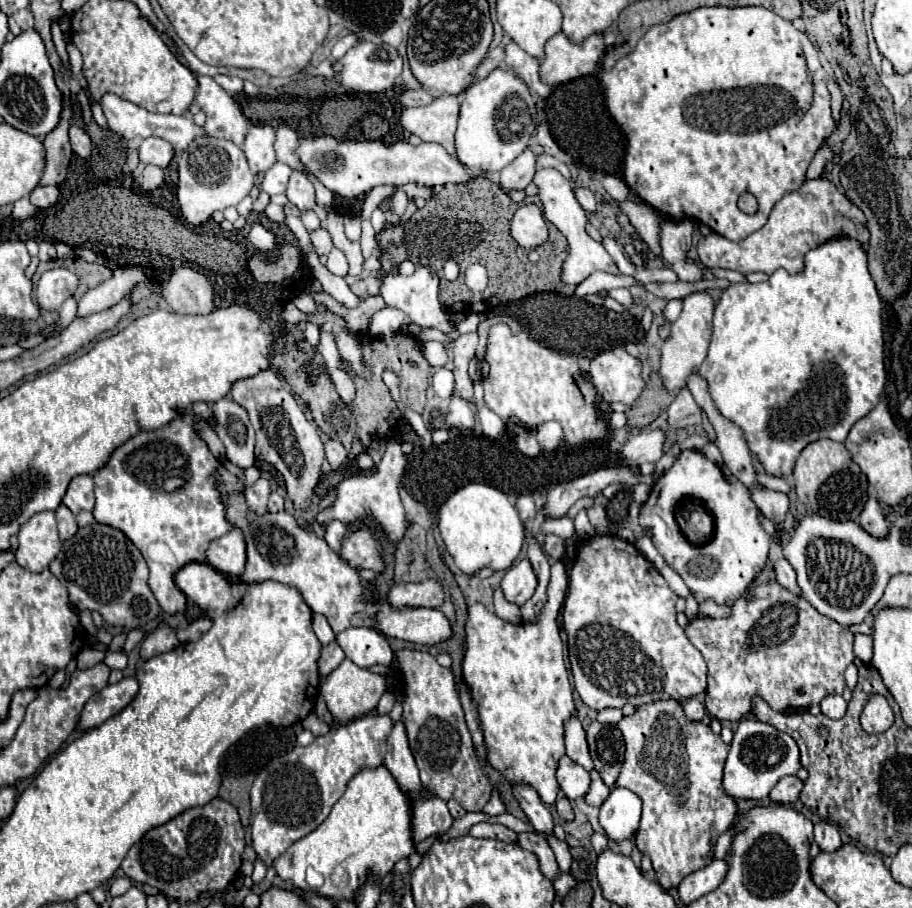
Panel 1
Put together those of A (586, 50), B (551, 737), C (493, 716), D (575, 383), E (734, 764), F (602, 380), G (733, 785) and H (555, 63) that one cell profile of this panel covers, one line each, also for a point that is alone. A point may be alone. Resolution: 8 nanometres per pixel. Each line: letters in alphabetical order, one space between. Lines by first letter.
A H
B C
D
E G
F

